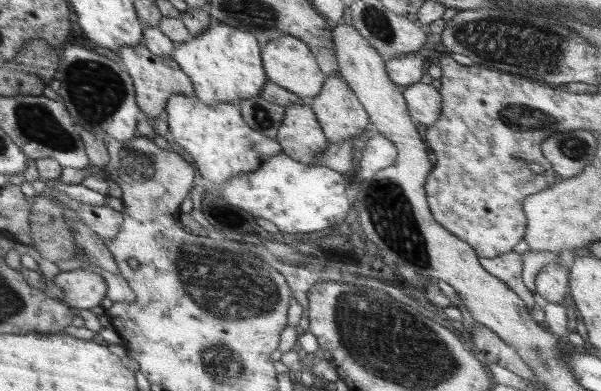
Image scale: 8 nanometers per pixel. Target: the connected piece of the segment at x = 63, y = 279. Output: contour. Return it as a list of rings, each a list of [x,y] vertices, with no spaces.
[[[79,269],[55,275],[53,283],[63,293],[62,303],[78,310],[91,310],[100,305],[108,291],[108,283],[101,273]]]

